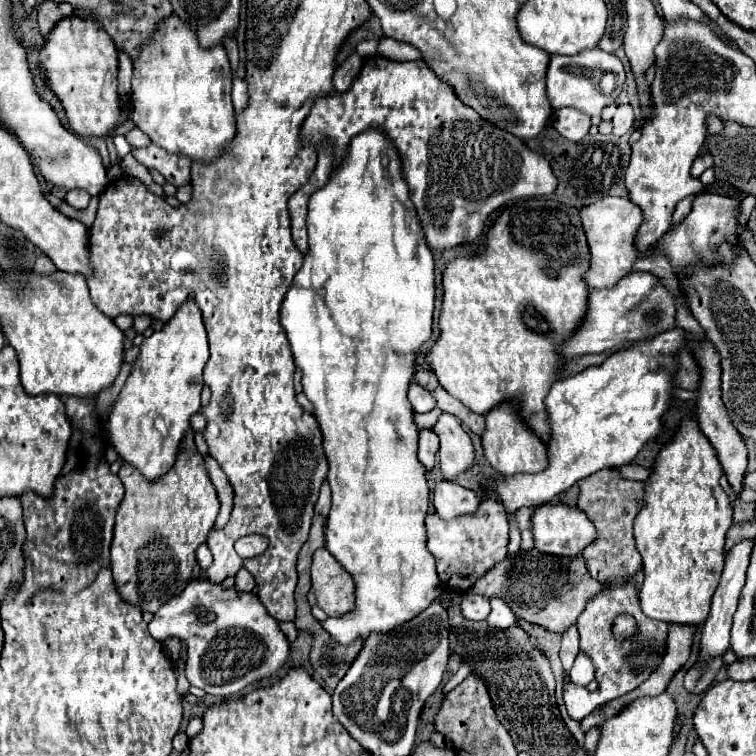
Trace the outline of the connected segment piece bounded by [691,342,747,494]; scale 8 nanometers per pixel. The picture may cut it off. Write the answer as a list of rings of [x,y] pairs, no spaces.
[[[691,342],[691,348],[697,356],[697,362],[701,366],[701,388],[699,388],[699,398],[697,398],[697,422],[699,422],[699,428],[703,430],[703,434],[709,438],[709,442],[713,444],[715,452],[717,452],[717,458],[727,474],[727,480],[729,484],[733,486],[735,494],[739,494],[741,486],[743,486],[743,476],[745,476],[745,468],[747,468],[747,448],[745,448],[745,442],[743,438],[739,436],[739,432],[735,430],[735,426],[731,424],[729,416],[727,416],[727,410],[721,402],[721,364],[719,364],[719,354],[715,350],[715,346],[711,342],[703,342],[703,344],[697,344],[697,342]]]

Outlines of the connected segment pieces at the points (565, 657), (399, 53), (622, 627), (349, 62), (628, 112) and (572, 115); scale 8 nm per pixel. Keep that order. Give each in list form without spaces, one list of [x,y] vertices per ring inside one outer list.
[[[571,626],[571,628],[563,634],[561,650],[559,650],[559,656],[561,656],[561,662],[563,662],[563,670],[565,670],[565,672],[571,670],[577,654],[579,654],[579,632],[577,632],[575,626]]]
[[[381,38],[377,52],[381,56],[391,58],[391,60],[417,60],[417,58],[423,58],[423,54],[415,46],[411,46],[407,42],[399,42],[395,38]]]
[[[619,616],[617,620],[615,620],[615,636],[619,638],[627,638],[627,636],[631,636],[635,632],[635,620],[631,618],[631,616]]]
[[[353,52],[345,62],[341,62],[337,68],[335,68],[335,76],[333,76],[333,84],[335,84],[335,90],[337,92],[343,92],[351,86],[353,78],[357,76],[361,68],[361,58]]]
[[[621,104],[613,118],[613,134],[617,134],[617,136],[627,134],[633,128],[633,122],[635,122],[635,112],[633,112],[631,104]]]
[[[561,108],[555,112],[553,128],[571,142],[579,142],[591,128],[591,118],[573,108]]]

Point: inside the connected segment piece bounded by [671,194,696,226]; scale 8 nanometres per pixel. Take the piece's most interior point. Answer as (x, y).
(683, 208)

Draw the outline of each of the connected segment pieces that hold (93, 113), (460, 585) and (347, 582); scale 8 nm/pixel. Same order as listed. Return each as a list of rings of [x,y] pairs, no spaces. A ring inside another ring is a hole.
[[[77,16],[61,20],[51,30],[51,34],[45,38],[45,46],[41,48],[41,64],[47,72],[51,90],[61,100],[61,104],[67,112],[67,120],[69,120],[71,128],[79,136],[107,136],[107,134],[117,130],[119,116],[121,116],[119,92],[117,92],[117,86],[119,86],[119,80],[117,80],[119,52],[113,44],[111,36],[107,36],[107,32],[103,32],[103,28],[99,24],[93,24],[93,20],[81,20]]]
[[[483,498],[479,510],[473,516],[459,516],[453,520],[443,520],[437,514],[427,514],[427,548],[437,560],[437,572],[441,582],[449,588],[467,592],[479,576],[483,576],[495,562],[507,556],[509,544],[509,522],[507,512],[501,502],[493,498]]]
[[[319,548],[311,566],[313,592],[317,606],[331,618],[343,616],[353,608],[353,580],[351,574],[331,556],[331,552]]]

